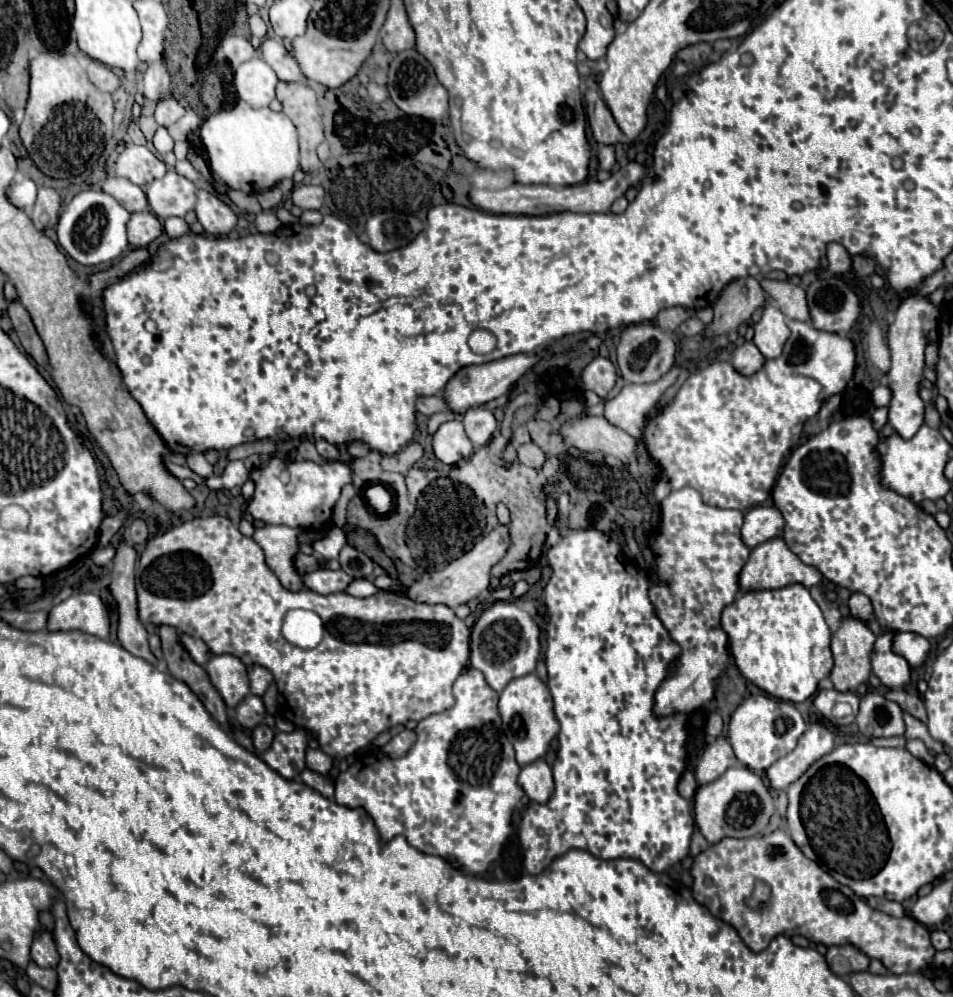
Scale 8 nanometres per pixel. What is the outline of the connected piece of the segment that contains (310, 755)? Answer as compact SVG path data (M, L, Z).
M308 749L306 751L306 767L314 773L320 773L324 777L330 777L330 769L332 769L332 757L328 757L324 751L320 749Z

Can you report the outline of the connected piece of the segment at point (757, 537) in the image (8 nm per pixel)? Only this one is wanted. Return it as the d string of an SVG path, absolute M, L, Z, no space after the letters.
M758 505L744 515L742 537L748 547L756 547L772 537L780 537L784 531L784 517L776 507Z

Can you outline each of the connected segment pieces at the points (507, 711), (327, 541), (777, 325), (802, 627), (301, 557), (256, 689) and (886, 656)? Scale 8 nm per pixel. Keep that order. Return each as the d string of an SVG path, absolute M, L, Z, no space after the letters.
M536 673L512 679L500 693L498 709L500 709L502 723L504 723L504 733L510 739L510 743L514 745L516 761L520 767L546 755L548 743L558 733L558 721L552 711L552 695L550 695L546 683Z
M334 527L326 537L322 537L320 541L316 541L312 547L316 553L320 553L324 559L338 559L340 549L348 543L346 533L338 527Z
M772 303L764 307L760 321L754 325L754 345L766 359L774 359L782 353L784 343L790 337L786 315Z
M800 583L782 589L760 589L740 593L736 601L724 609L722 629L728 633L730 649L740 673L772 697L802 703L816 693L818 683L832 671L830 629L826 625L820 605L812 599L810 591Z
M298 553L298 555L296 555L296 567L298 567L300 575L304 575L308 569L318 569L318 561L316 561L314 555Z
M258 665L248 667L248 677L250 677L250 691L258 697L262 697L264 691L268 689L268 685L272 683L272 673Z
M882 629L872 649L872 671L890 689L898 689L910 683L908 661L892 651L894 635L896 635L894 629Z

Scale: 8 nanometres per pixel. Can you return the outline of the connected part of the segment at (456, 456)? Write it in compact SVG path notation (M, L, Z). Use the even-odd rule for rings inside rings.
M448 421L434 433L434 453L442 463L458 463L472 455L474 445L468 441L460 421Z

